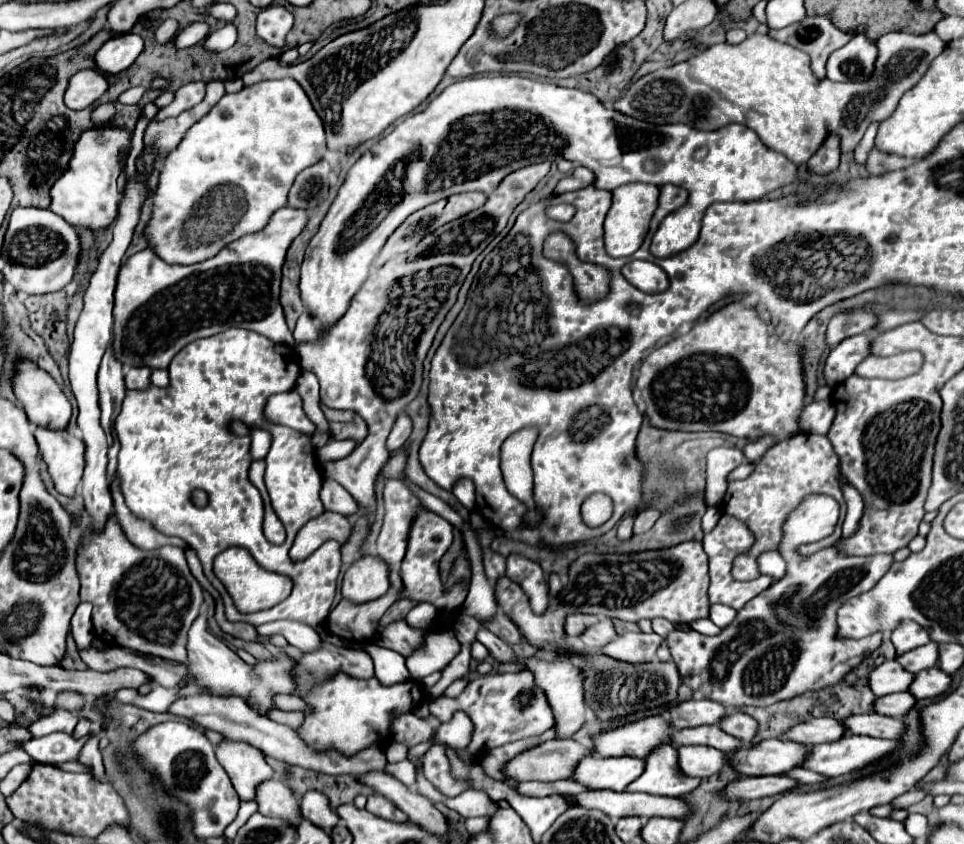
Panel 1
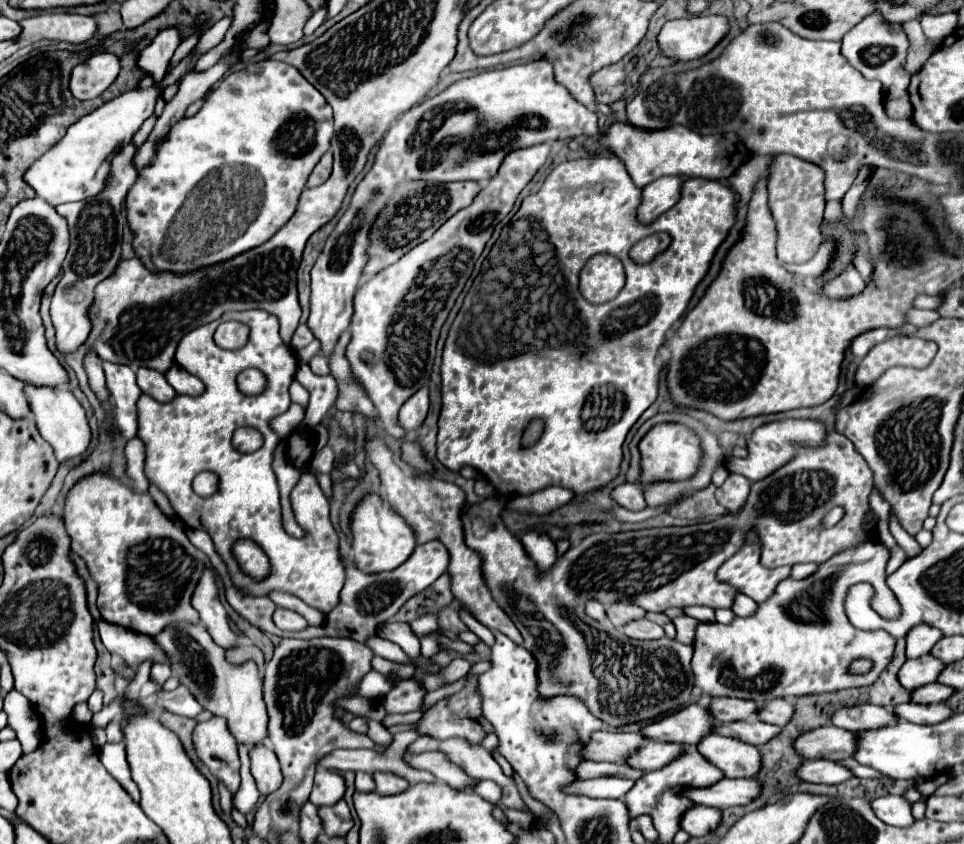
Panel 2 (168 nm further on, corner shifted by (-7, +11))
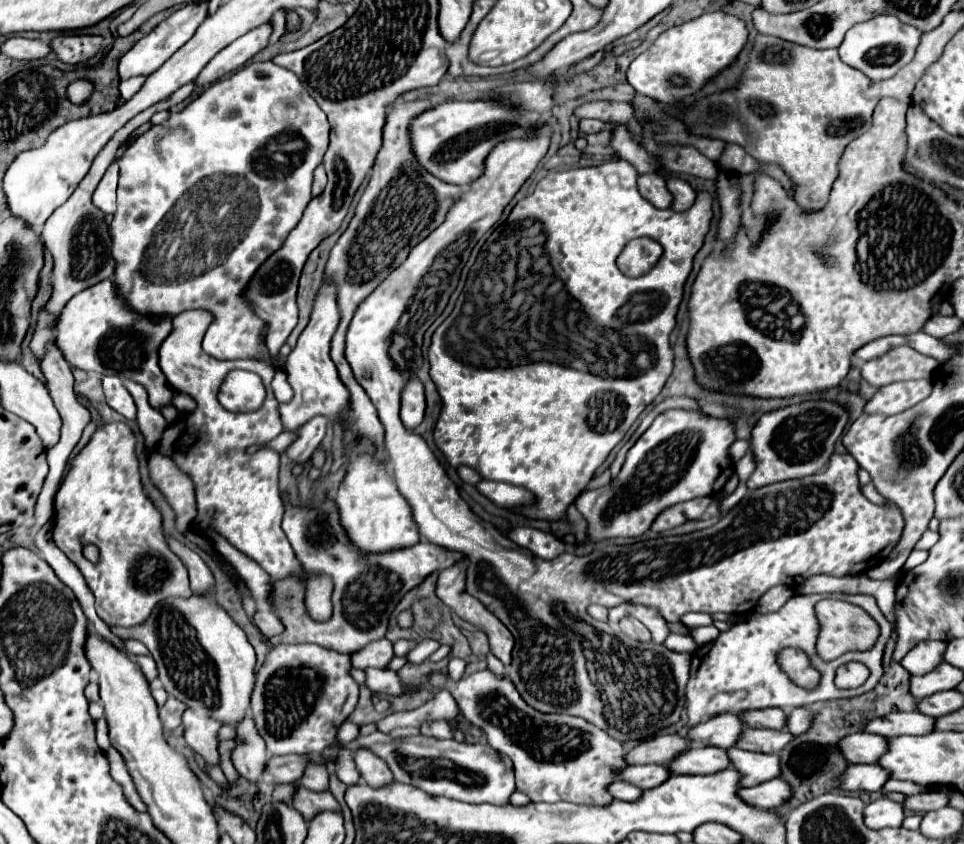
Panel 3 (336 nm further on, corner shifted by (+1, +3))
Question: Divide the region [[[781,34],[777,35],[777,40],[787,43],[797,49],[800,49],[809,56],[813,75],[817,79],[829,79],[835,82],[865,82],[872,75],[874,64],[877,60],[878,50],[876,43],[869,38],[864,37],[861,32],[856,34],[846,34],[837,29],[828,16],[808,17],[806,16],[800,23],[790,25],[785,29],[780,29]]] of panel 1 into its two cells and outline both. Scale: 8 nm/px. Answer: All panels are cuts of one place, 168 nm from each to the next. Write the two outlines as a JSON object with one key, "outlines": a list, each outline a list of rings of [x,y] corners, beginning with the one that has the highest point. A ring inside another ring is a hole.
{"outlines":[[[[806,16],[800,23],[780,29],[779,32],[778,41],[800,49],[809,56],[813,75],[820,80],[826,78],[829,55],[854,37],[854,34],[837,29],[828,16]]],[[[861,32],[833,51],[826,62],[826,78],[835,82],[865,82],[877,60],[876,43]]]]}

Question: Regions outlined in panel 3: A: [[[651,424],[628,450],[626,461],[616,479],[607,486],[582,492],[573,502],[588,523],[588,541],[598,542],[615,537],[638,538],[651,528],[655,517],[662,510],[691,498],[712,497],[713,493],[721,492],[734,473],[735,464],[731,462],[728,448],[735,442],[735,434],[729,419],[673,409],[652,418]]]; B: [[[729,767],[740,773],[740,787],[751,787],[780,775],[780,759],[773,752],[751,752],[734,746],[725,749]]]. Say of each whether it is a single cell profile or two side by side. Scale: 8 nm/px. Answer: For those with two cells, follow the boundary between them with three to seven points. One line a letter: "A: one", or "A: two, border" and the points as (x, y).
A: one
B: one

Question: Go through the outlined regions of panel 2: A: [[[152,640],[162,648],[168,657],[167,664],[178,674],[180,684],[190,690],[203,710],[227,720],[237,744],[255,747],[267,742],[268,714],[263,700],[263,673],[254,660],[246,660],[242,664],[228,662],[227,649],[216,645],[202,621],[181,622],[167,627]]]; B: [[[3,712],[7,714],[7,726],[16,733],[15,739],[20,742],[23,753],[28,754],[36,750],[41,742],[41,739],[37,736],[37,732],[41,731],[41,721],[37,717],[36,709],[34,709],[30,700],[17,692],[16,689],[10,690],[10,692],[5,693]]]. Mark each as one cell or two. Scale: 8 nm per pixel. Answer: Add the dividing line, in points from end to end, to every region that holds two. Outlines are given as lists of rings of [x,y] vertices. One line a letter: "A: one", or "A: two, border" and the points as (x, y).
A: one
B: one

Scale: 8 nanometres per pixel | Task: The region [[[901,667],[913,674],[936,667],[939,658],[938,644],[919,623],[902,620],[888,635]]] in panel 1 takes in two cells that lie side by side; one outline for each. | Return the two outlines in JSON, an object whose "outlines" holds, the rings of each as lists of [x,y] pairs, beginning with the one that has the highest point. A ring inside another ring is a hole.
{"outlines":[[[[909,619],[900,621],[888,637],[894,649],[896,649],[896,654],[899,655],[912,651],[916,647],[927,645],[932,641],[926,629],[921,627],[919,623]]],[[[931,641],[922,647],[916,647],[912,651],[907,651],[905,654],[896,654],[894,660],[900,662],[901,667],[913,674],[919,671],[928,670],[936,667],[938,663],[939,652],[936,641]]]]}

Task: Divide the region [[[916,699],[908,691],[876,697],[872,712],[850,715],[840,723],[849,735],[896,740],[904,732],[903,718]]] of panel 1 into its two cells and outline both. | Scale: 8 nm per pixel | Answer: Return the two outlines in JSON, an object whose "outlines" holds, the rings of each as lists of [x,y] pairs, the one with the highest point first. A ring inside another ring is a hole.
{"outlines":[[[[908,691],[892,693],[876,697],[872,712],[903,719],[905,714],[914,707],[916,699]]],[[[868,712],[850,715],[843,720],[847,734],[866,735],[878,739],[896,740],[904,732],[903,719]]]]}

